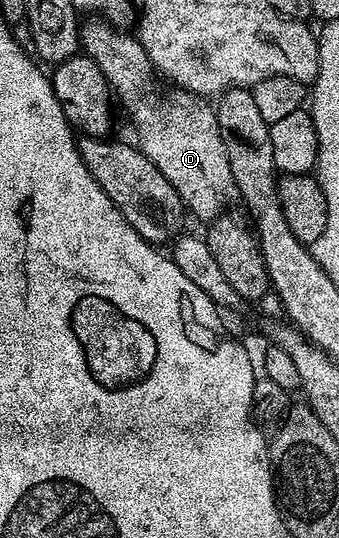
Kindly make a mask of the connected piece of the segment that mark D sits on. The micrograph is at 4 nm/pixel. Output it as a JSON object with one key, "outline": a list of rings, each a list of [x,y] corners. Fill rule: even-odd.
{"outline":[[[103,19],[87,20],[79,30],[82,52],[101,67],[118,104],[120,101],[127,108],[139,136],[137,148],[173,183],[190,216],[200,217],[203,223],[214,221],[226,205],[236,204],[239,196],[214,108],[199,94],[178,87],[172,88],[172,93],[154,93],[150,89],[153,66],[138,36],[118,33],[111,26],[114,24]]]}

